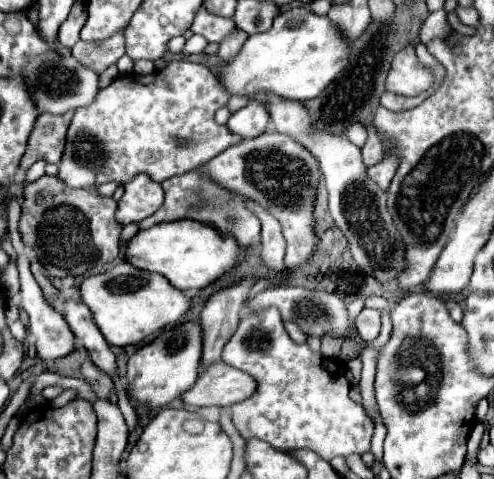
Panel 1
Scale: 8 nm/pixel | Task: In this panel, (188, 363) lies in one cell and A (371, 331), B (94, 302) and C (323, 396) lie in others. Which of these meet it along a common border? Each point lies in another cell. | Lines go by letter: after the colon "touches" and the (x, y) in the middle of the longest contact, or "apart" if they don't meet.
A: apart
B: touches (170, 325)
C: apart

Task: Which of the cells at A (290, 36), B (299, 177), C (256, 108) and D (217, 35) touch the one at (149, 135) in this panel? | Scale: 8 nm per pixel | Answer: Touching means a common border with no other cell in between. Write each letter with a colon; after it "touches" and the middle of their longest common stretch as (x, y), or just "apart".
A: touches (222, 86)
B: touches (220, 153)
C: touches (232, 132)
D: apart

